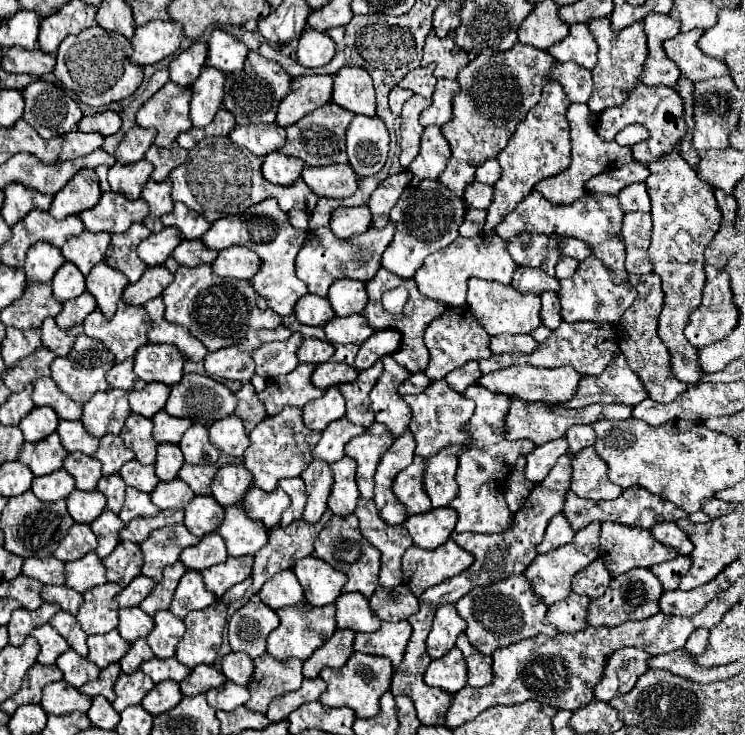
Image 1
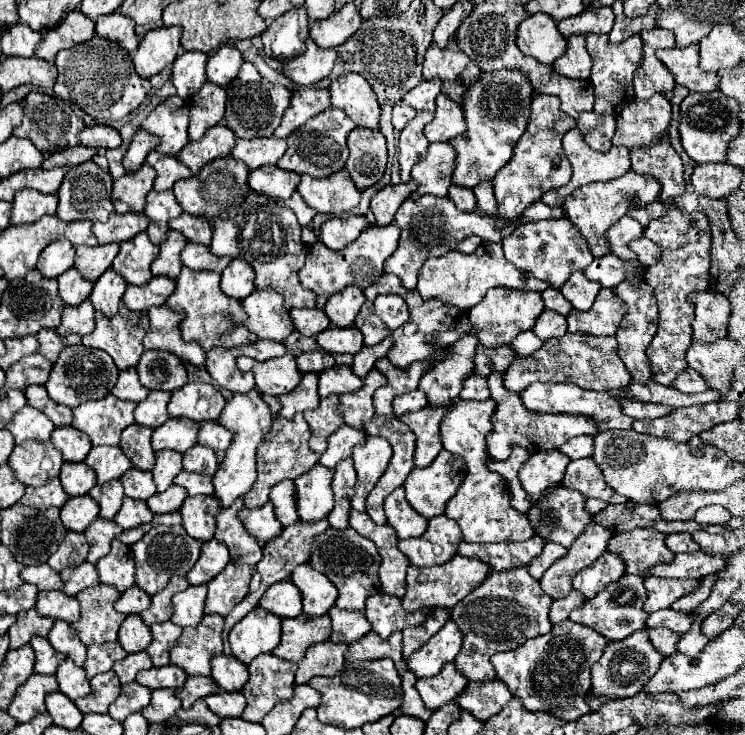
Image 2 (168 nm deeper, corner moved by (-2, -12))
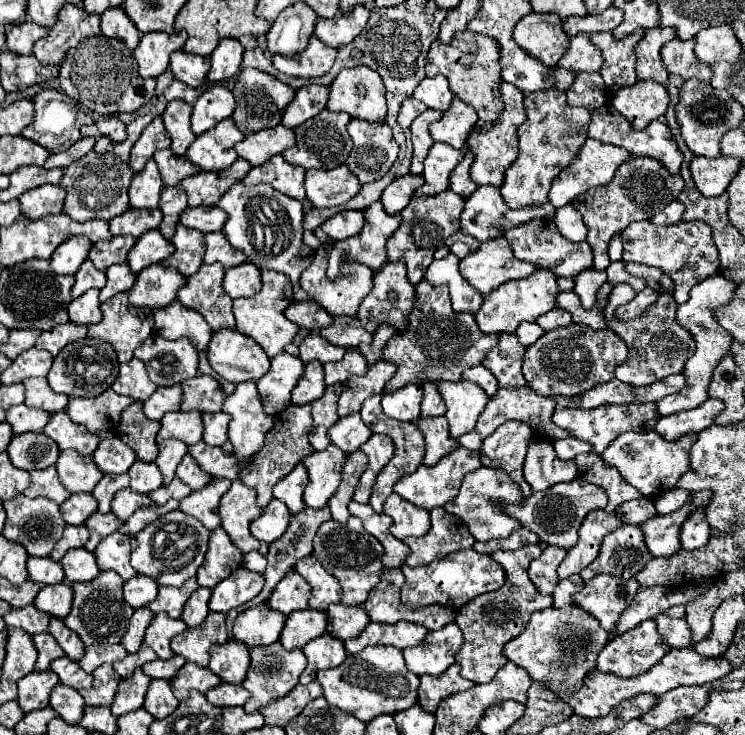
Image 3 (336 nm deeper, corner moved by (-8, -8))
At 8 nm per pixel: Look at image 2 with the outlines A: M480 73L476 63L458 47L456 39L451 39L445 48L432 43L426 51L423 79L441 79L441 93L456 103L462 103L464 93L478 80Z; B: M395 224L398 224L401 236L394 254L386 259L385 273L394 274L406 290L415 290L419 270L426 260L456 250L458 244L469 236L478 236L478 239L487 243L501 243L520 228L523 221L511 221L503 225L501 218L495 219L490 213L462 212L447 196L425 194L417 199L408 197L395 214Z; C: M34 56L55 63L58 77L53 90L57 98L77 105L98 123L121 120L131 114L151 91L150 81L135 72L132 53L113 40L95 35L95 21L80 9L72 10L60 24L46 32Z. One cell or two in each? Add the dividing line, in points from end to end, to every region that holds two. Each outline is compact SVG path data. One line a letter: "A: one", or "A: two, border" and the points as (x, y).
A: one
B: one
C: two, border (94, 34), (90, 39), (62, 49), (55, 56), (55, 62)

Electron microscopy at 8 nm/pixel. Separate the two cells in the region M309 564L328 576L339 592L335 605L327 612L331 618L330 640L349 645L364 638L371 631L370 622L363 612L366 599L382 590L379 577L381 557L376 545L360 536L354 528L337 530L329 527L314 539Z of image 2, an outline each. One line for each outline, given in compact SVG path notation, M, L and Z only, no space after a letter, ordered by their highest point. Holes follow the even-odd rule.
M329 527L326 532L316 536L309 564L321 574L328 576L328 579L336 586L339 596L335 606L338 608L363 611L366 599L382 590L379 577L380 553L372 541L360 536L354 528L337 530Z
M334 605L327 613L331 618L330 640L334 643L349 645L371 631L370 622L361 610L344 610Z

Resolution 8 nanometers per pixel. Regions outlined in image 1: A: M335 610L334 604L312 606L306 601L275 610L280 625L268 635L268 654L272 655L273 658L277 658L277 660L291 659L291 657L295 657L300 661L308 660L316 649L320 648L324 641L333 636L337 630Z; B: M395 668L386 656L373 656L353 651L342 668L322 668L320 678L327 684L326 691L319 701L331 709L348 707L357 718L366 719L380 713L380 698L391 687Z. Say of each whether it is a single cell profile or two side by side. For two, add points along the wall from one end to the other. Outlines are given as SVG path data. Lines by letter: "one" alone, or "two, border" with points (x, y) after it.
A: one
B: one

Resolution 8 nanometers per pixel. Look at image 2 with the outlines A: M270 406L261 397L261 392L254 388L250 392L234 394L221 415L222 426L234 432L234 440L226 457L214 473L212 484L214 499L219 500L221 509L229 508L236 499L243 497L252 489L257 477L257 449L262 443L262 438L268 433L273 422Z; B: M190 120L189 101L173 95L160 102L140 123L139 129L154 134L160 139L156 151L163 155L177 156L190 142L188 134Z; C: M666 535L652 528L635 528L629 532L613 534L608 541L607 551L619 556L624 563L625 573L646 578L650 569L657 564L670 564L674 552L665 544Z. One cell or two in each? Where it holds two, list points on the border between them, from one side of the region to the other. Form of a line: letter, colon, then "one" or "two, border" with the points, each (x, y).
A: one
B: one
C: one

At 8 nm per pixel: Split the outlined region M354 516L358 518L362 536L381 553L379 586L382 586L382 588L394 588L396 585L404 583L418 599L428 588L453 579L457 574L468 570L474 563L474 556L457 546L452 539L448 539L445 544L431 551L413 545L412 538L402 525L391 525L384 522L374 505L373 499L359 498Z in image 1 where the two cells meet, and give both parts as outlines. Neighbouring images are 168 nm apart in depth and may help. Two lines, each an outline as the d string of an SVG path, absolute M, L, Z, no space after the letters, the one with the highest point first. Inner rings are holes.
M359 498L354 510L358 518L360 533L381 553L379 586L394 588L403 583L401 558L413 546L407 530L402 525L384 522L373 499Z
M448 539L445 544L434 550L423 550L413 545L408 548L401 558L403 583L410 589L412 594L418 599L430 587L443 584L446 580L451 580L457 574L465 572L474 563L474 556L466 550L457 546L454 540Z

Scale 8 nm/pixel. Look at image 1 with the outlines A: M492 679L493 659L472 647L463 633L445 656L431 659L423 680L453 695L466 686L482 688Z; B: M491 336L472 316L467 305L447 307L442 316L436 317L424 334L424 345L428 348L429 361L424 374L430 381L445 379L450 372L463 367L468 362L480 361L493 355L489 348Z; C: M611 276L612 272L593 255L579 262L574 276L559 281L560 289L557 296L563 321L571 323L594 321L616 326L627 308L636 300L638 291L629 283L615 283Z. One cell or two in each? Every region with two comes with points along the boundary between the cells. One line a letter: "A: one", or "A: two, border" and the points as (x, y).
A: two, border (455, 647), (461, 652), (465, 661), (467, 685)
B: one
C: one

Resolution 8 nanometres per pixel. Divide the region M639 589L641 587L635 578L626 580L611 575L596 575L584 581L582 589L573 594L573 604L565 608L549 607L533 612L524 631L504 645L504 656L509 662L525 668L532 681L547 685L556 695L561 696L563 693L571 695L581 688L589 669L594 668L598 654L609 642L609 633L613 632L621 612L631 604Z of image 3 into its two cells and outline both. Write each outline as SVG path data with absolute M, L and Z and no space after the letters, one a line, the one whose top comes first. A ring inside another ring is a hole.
M596 575L590 580L584 581L584 586L573 594L573 604L580 606L589 614L592 614L604 630L613 632L621 612L631 604L636 593L641 589L635 578L629 580L619 579L611 575Z
M569 604L565 608L549 607L545 610L533 612L524 631L504 645L503 653L509 662L525 668L532 681L547 685L556 695L561 696L563 693L571 695L581 688L584 677L588 674L589 669L594 668L598 654L603 650L604 645L609 642L609 639L608 631L602 628L600 622L592 614L576 604Z

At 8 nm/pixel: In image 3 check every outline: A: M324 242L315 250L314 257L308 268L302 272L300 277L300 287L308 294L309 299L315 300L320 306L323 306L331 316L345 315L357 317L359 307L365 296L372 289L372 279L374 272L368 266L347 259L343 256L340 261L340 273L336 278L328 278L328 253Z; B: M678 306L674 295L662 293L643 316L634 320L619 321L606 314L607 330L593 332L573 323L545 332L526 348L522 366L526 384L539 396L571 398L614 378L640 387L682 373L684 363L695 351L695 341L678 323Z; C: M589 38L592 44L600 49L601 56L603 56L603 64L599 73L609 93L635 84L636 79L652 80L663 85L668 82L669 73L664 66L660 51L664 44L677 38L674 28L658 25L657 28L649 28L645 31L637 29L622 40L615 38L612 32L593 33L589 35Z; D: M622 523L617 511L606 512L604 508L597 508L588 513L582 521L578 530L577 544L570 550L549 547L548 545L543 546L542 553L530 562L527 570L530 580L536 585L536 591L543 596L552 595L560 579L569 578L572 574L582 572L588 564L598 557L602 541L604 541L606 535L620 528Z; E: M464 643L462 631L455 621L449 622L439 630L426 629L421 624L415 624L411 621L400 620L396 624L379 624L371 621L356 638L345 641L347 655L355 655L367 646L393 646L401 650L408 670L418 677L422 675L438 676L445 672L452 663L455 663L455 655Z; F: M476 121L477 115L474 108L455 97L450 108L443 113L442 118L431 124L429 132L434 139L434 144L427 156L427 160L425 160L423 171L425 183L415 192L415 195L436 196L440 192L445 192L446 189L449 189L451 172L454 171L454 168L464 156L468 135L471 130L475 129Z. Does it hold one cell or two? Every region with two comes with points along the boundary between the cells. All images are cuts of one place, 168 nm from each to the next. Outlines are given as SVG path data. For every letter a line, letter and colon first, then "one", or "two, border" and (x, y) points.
A: one
B: two, border (609, 329), (619, 336), (627, 350), (624, 361), (613, 371), (614, 377)
C: two, border (645, 31), (635, 44), (633, 50), (636, 61), (634, 69), (637, 78)
D: two, border (567, 551), (556, 571), (561, 578)
E: two, border (428, 630), (416, 645), (409, 645), (401, 651)
F: two, border (434, 143), (440, 141), (463, 150)

